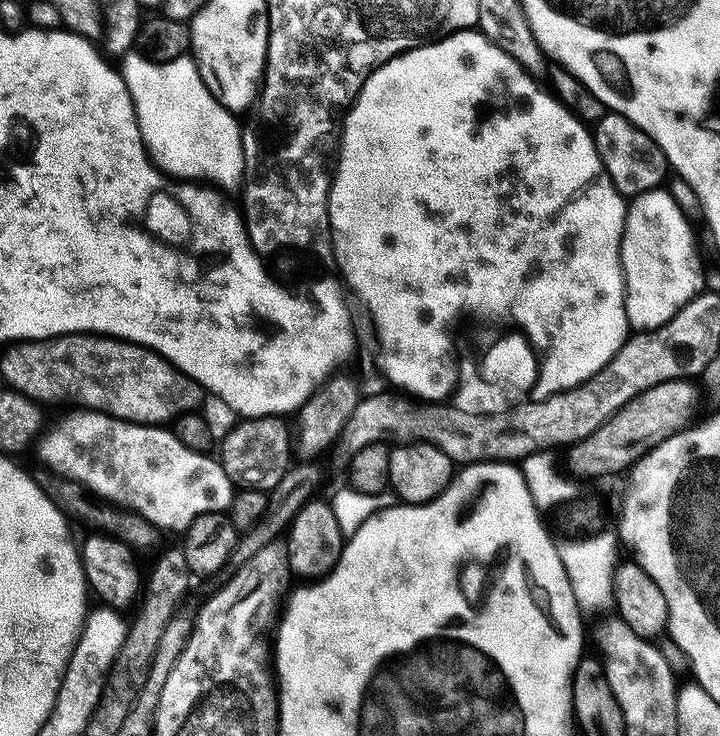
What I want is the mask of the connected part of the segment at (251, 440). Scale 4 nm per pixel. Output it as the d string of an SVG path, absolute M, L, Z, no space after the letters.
M279 416L244 418L225 434L221 444L219 441L218 459L233 485L267 494L282 482L294 460L294 436L284 422Z

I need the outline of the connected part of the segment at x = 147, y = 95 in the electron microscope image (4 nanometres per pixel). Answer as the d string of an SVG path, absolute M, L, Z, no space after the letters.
M133 50L124 53L118 64L118 71L124 77L126 90L130 90L130 98L134 102L138 118L138 130L144 139L148 158L165 176L180 182L207 182L220 190L241 187L244 178L241 121L236 121L239 119L214 98L206 82L202 82L200 71L196 69L196 62L191 55L159 61L150 60L139 51Z

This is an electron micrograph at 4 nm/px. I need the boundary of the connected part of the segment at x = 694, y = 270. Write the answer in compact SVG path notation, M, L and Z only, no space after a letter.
M663 187L631 197L627 205L620 261L624 267L624 305L633 329L647 330L670 322L702 291L702 265L687 218L679 201Z

